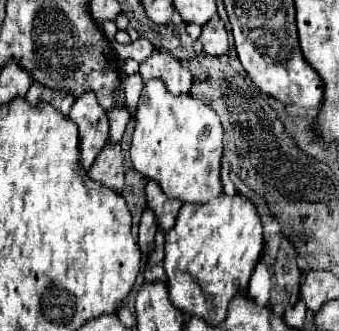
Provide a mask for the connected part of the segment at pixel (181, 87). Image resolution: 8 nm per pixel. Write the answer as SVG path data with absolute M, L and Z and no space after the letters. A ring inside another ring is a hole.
M154 50L140 64L140 74L144 82L152 78L162 78L166 82L166 88L176 96L190 92L190 84L192 84L190 70L168 50Z

